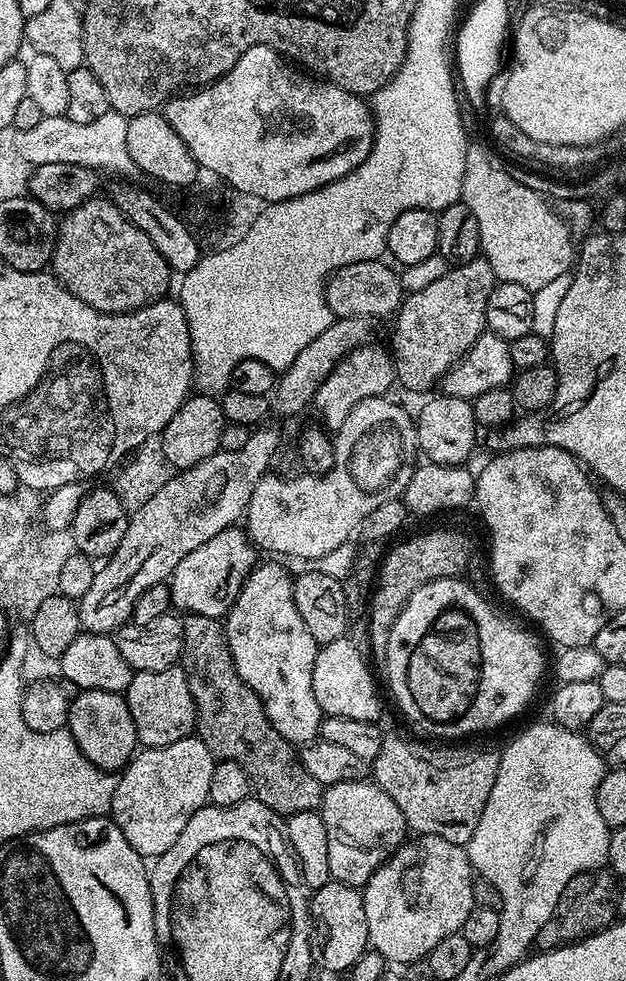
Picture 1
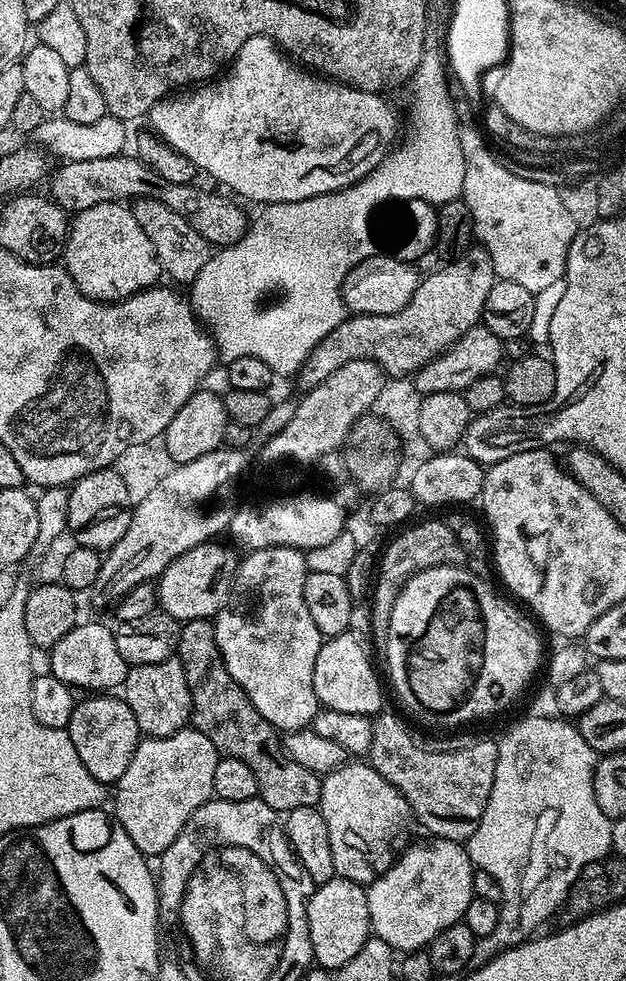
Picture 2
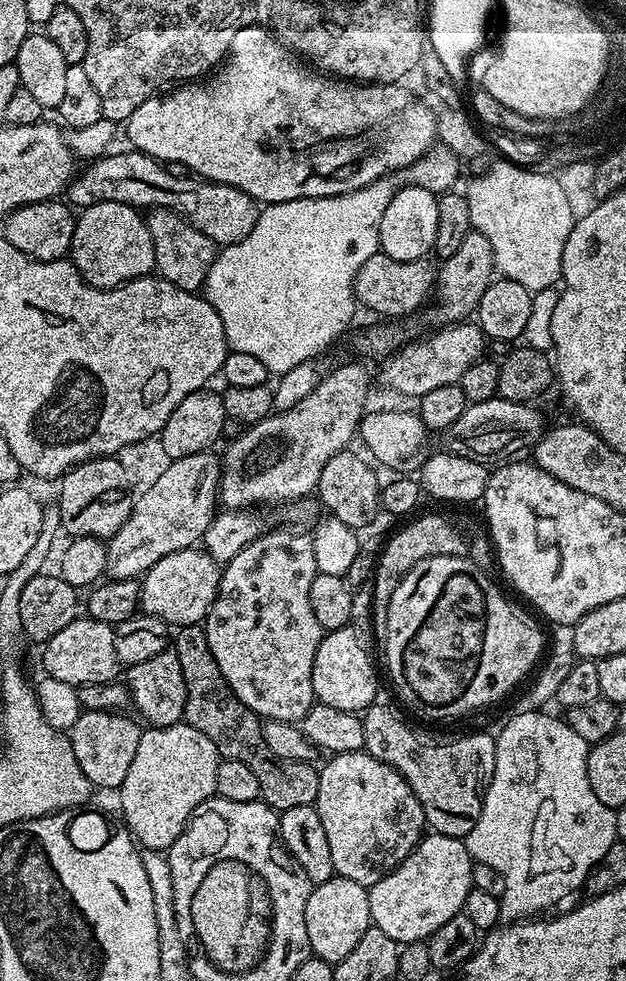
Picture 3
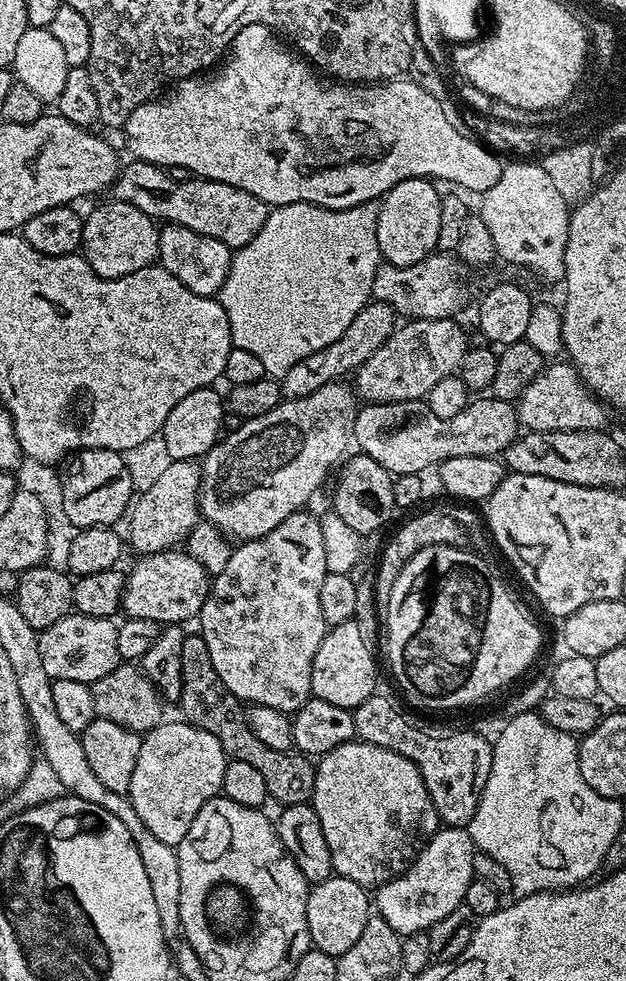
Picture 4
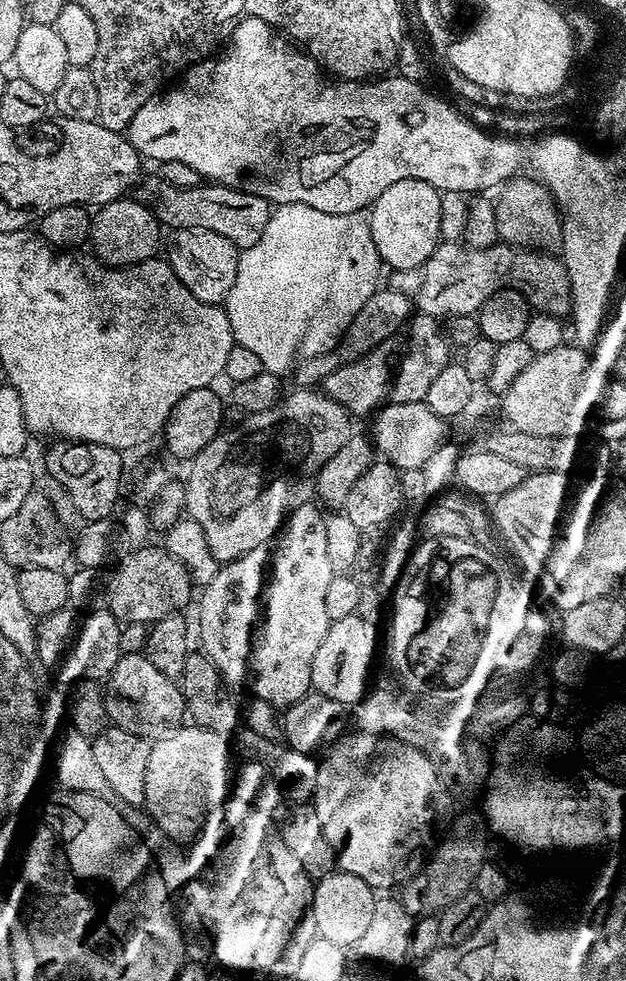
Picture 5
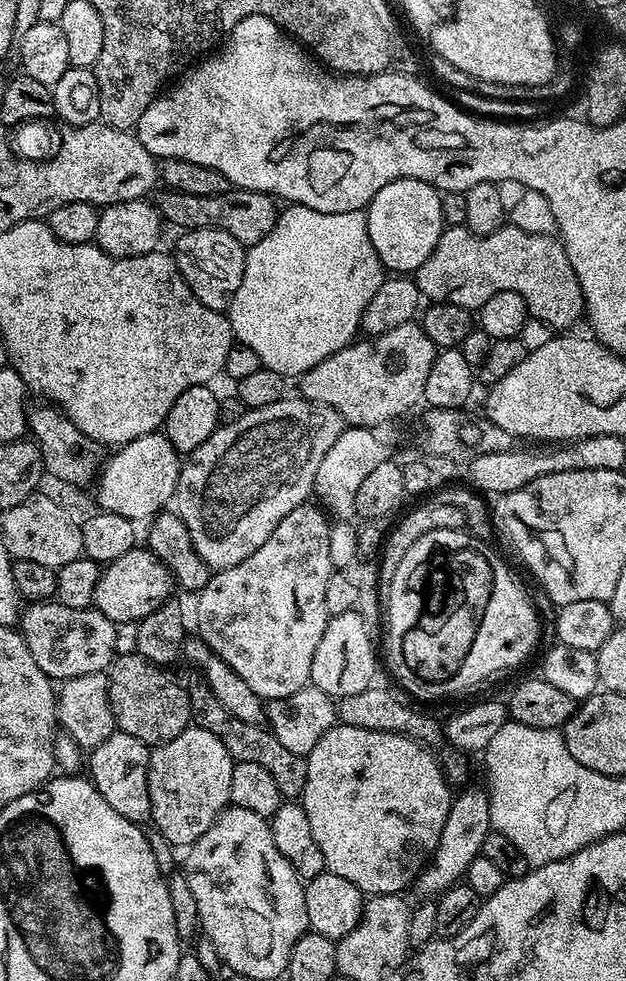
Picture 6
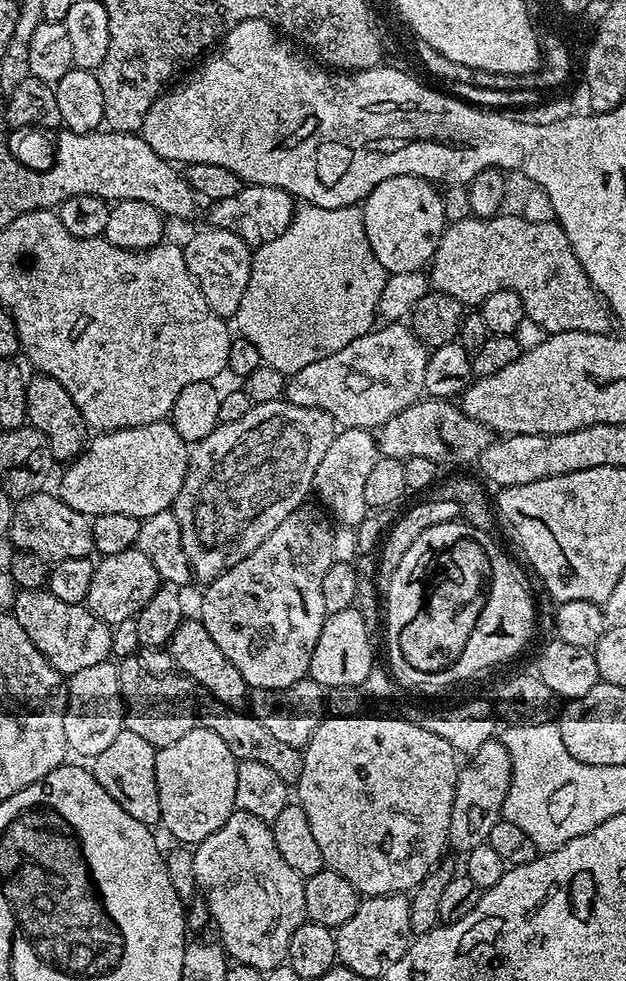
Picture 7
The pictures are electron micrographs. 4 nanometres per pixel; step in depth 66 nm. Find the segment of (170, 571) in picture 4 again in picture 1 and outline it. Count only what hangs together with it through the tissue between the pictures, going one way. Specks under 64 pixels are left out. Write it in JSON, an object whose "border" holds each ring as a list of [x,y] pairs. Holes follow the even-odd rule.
{"border":[[[233,526],[222,530],[178,562],[170,577],[173,605],[177,609],[185,608],[183,611],[188,614],[217,618],[227,616],[257,560],[257,549],[243,527]]]}

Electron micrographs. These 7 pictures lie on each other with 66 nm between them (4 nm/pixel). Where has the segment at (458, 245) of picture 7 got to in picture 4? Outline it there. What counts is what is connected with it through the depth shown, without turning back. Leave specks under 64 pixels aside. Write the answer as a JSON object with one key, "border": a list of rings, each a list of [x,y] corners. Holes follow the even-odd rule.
{"border":[[[433,254],[422,258],[422,262],[414,262],[414,266],[394,266],[384,262],[374,274],[371,299],[390,305],[396,316],[400,318],[447,320],[455,317],[457,315],[455,312],[464,304],[464,291],[468,288],[467,282],[464,281],[464,271],[466,271],[465,265],[452,254]]]}

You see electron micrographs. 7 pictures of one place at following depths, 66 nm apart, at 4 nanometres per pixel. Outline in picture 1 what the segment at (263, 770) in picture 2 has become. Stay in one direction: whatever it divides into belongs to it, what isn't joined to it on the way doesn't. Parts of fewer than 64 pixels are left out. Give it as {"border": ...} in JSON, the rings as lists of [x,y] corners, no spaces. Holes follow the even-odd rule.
{"border":[[[188,614],[183,617],[184,622],[184,655],[182,667],[188,676],[190,694],[194,698],[196,707],[195,735],[212,751],[217,761],[233,760],[246,770],[248,781],[252,784],[252,792],[255,799],[262,801],[271,812],[281,818],[287,818],[299,812],[314,812],[324,802],[325,785],[313,778],[302,766],[297,749],[288,743],[278,730],[270,722],[266,714],[264,704],[254,694],[246,682],[238,674],[238,670],[232,661],[232,655],[228,649],[228,643],[224,637],[224,625],[217,617],[203,616],[202,614]]]}

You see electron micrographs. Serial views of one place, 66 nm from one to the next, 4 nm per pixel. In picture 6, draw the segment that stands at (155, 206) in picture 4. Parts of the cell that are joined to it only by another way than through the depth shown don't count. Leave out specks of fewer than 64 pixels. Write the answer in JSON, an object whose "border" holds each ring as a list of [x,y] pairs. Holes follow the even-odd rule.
{"border":[[[245,188],[229,190],[226,194],[198,198],[194,194],[182,194],[171,190],[161,191],[158,207],[161,217],[172,224],[177,224],[177,229],[190,228],[217,228],[226,230],[230,238],[238,238],[238,242],[245,246],[251,246],[262,242],[270,230],[274,230],[278,215],[278,204],[273,197],[265,192],[251,192]]]}

